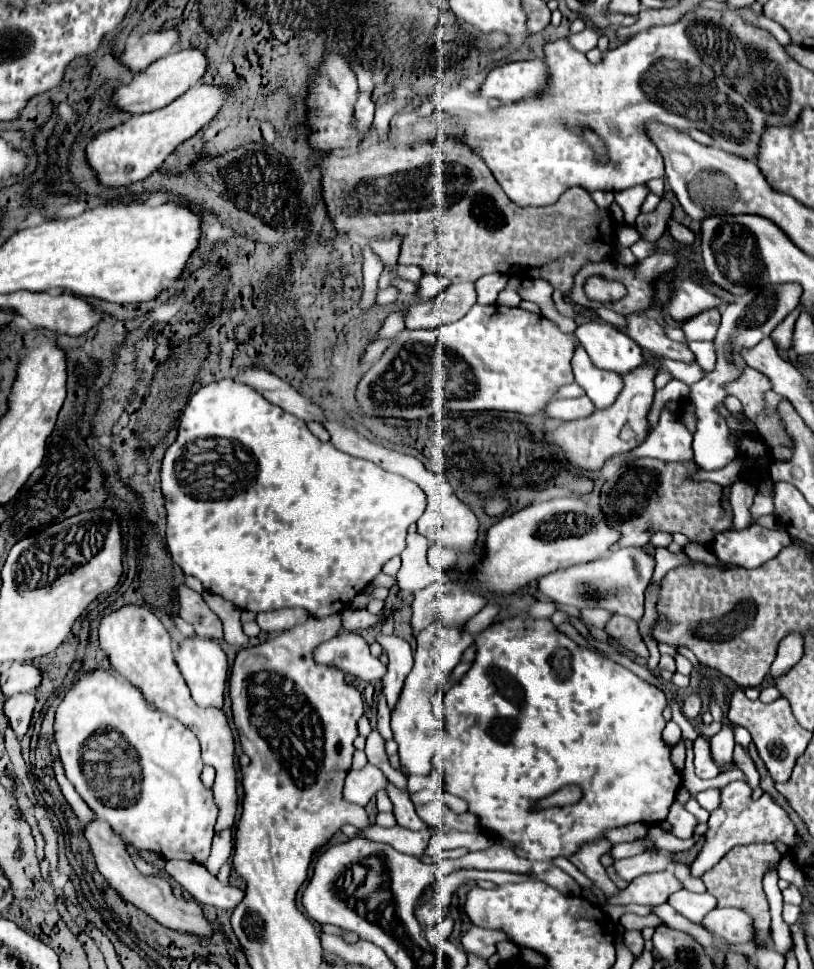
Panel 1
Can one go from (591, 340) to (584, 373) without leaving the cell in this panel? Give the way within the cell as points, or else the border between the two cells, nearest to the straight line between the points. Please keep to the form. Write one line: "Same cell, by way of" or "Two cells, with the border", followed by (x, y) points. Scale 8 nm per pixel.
Two cells, with the border (579, 343), (585, 348), (595, 367), (622, 374)

